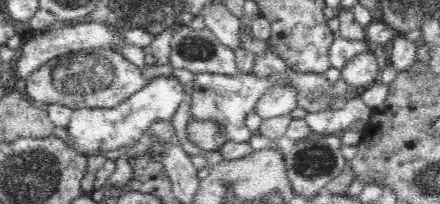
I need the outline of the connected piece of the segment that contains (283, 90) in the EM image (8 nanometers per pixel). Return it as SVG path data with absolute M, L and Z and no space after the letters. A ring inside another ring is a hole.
M282 79L278 80L260 99L255 112L263 119L290 115L298 108L298 89Z

